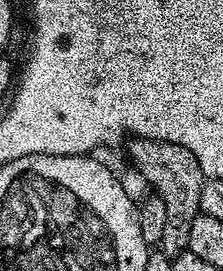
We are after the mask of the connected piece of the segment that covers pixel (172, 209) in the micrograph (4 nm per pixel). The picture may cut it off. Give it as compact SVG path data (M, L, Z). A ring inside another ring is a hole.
M133 137L127 145L128 157L132 160L129 162L146 175L155 196L166 203L166 228L162 230L159 248L169 255L185 252L190 239L190 223L194 223L196 214L201 212L199 197L206 184L204 172L198 167L198 159L194 159L186 147L172 145L168 141Z

